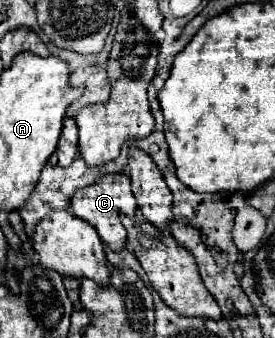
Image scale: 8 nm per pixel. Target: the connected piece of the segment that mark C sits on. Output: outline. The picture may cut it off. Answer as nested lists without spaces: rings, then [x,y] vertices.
[[[119,173],[111,179],[103,179],[99,183],[93,183],[91,187],[85,187],[79,197],[75,195],[71,199],[71,211],[87,221],[89,225],[93,225],[101,237],[101,241],[111,249],[111,251],[121,251],[125,247],[125,227],[121,223],[121,217],[133,217],[137,211],[137,203],[135,197],[131,193],[131,183],[127,179],[127,175]]]

